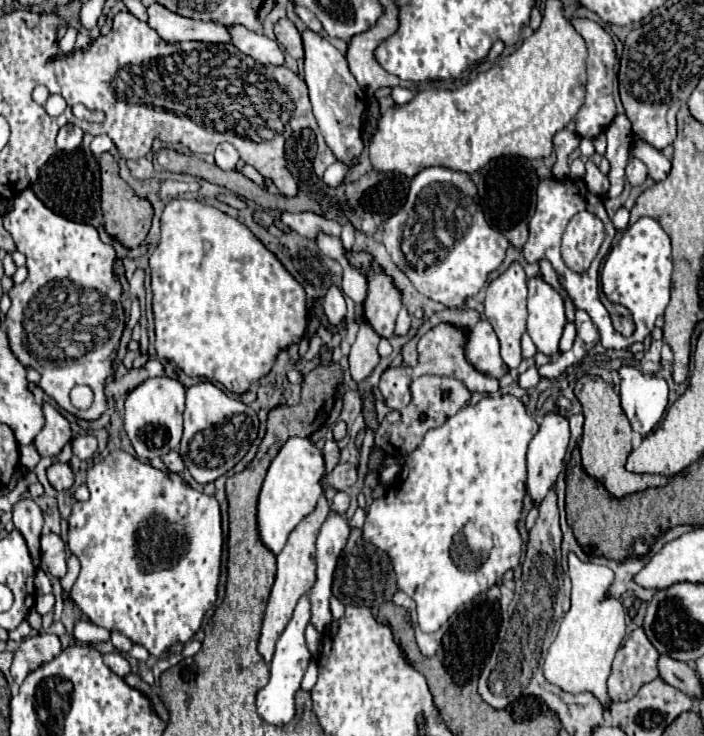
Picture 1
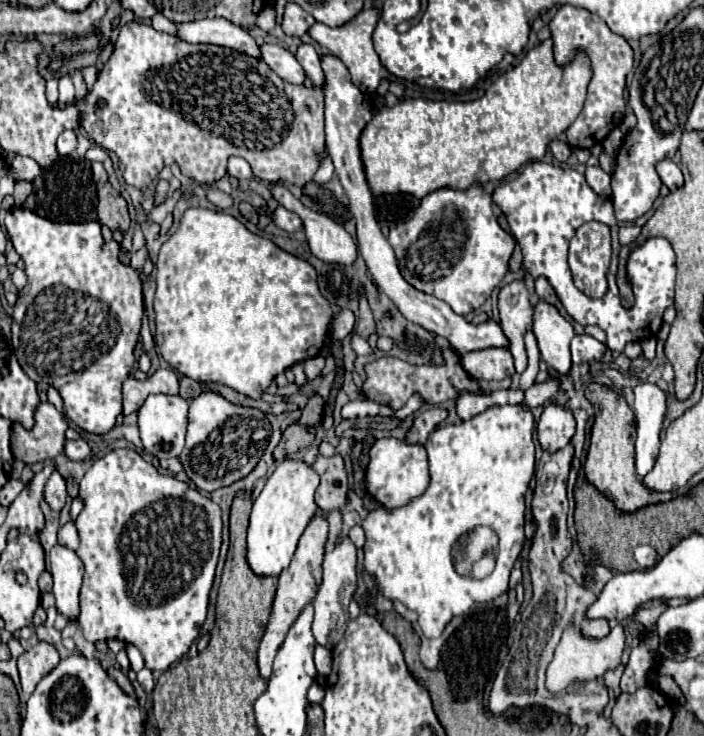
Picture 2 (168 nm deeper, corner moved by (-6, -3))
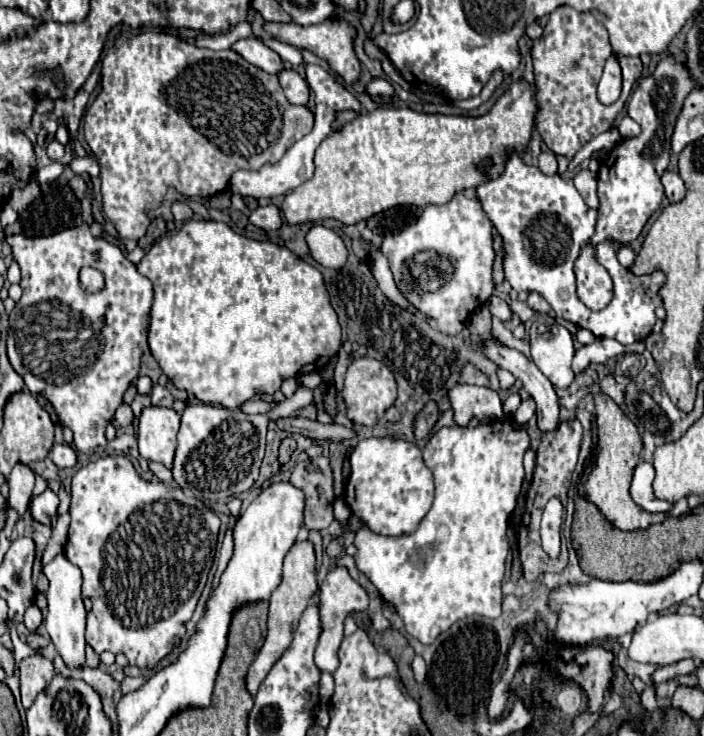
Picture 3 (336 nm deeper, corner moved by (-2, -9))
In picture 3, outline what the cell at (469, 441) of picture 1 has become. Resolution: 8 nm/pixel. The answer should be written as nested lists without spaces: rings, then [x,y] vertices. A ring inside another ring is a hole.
[[[506,419],[480,423],[476,427],[442,427],[430,437],[422,451],[424,463],[436,481],[436,499],[416,533],[402,539],[392,539],[376,535],[368,527],[360,527],[356,531],[356,565],[380,591],[382,599],[396,607],[408,635],[422,643],[432,643],[438,633],[446,631],[464,617],[482,615],[496,619],[502,613],[500,585],[504,577],[504,561],[510,551],[506,529],[508,517],[516,507],[516,497],[522,487],[522,455],[528,447],[530,437],[526,429]]]

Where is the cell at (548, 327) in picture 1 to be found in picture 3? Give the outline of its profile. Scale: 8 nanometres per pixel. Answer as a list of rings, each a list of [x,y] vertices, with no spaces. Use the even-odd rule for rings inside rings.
[[[542,315],[530,327],[530,347],[532,361],[550,379],[554,387],[566,389],[574,381],[570,369],[574,357],[574,339],[562,325],[548,315]]]

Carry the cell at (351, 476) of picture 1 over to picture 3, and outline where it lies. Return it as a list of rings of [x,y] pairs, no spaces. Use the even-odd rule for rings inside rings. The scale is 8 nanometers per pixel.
[[[312,457],[302,463],[296,463],[290,475],[290,483],[300,487],[306,495],[304,509],[304,527],[308,531],[326,529],[332,521],[332,503],[334,503],[334,487],[332,487],[332,469],[328,457]]]

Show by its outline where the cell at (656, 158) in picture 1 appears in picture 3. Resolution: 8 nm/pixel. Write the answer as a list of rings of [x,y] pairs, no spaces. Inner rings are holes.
[[[666,171],[662,175],[662,183],[664,183],[664,191],[666,191],[666,197],[668,197],[670,203],[676,203],[676,201],[682,201],[684,199],[686,187],[684,187],[684,181],[680,179],[678,173]]]

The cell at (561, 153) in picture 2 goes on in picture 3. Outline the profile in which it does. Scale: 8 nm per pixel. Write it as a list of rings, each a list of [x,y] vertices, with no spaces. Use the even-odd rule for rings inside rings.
[[[540,153],[538,157],[538,169],[546,175],[554,175],[556,173],[556,155],[554,153]]]

